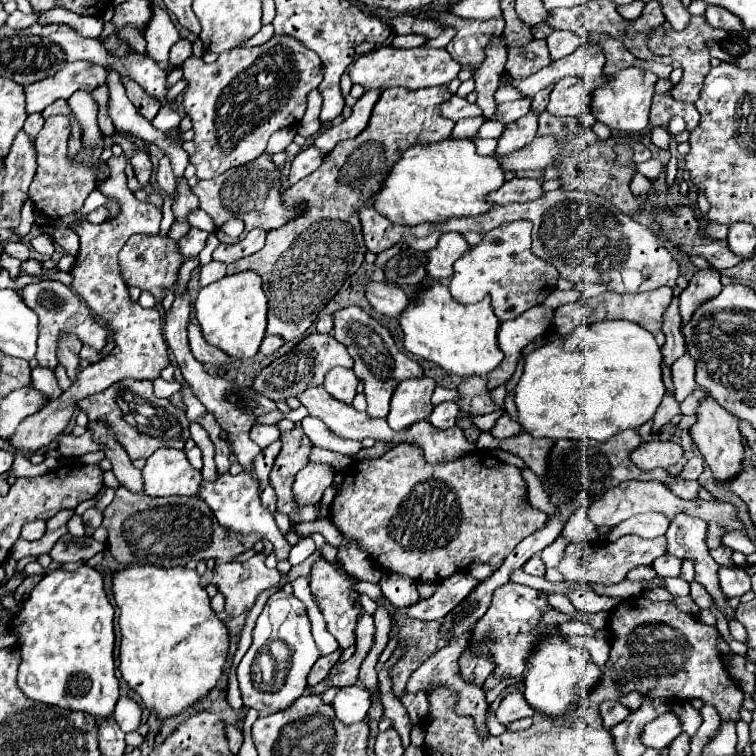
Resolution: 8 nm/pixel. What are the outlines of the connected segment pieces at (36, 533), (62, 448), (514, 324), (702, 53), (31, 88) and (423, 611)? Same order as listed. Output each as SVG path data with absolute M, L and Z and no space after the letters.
M36 520L24 525L20 537L28 541L38 540L44 535L45 530L46 522L43 520Z
M86 431L84 435L62 435L60 443L58 443L58 451L64 457L82 457L86 453L96 453L100 451L100 443L96 443L96 439L92 439L92 433Z
M536 305L536 307L528 309L526 313L522 313L520 317L512 319L512 321L504 321L500 325L498 345L506 357L500 363L500 367L488 375L490 389L502 385L504 381L508 381L512 377L512 373L516 371L518 361L520 361L520 351L552 325L552 315L554 315L554 309L550 309L546 305Z
M692 15L690 23L684 31L672 31L672 27L668 27L668 21L664 21L658 29L654 29L652 33L648 33L648 49L656 55L670 55L676 63L680 63L684 75L678 83L678 87L674 87L670 91L670 95L676 101L684 101L684 103L696 103L700 89L702 89L702 81L704 75L710 71L710 49L708 43L710 41L722 41L728 33L724 29L714 29L706 23L704 17L700 15Z
M76 61L60 69L56 75L36 81L26 87L26 111L40 113L54 99L68 99L74 91L94 91L98 85L106 85L108 71L102 65L88 61Z
M460 571L444 581L444 587L438 587L438 591L424 601L416 601L402 611L416 619L442 619L448 611L452 611L464 597L468 597L468 591L476 587L476 579L468 571Z

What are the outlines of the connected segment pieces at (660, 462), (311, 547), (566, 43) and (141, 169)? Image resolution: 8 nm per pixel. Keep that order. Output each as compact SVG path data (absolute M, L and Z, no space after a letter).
M648 441L632 453L632 461L644 471L656 469L656 467L666 469L678 463L682 455L684 455L684 449L674 441Z
M301 537L300 540L291 548L288 561L292 566L302 563L316 549L311 537Z
M552 29L552 33L546 37L546 43L548 43L548 49L550 49L552 61L556 61L560 57L570 55L580 45L580 39L570 31Z
M136 151L134 157L132 157L132 167L134 167L134 173L136 173L140 185L146 187L150 183L150 177L152 177L150 155L146 151Z

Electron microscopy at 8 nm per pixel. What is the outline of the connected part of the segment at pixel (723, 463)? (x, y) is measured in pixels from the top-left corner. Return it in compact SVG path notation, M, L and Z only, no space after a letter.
M708 393L700 399L698 409L696 409L696 417L698 417L698 421L688 429L690 431L690 437L696 443L698 451L702 453L704 461L708 463L708 467L712 469L716 481L718 483L724 483L724 481L732 479L740 471L740 467L742 467L744 443L742 443L742 435L740 435L740 429L738 429L740 419L736 419L728 411L724 411L716 403L716 399L712 399L712 395L708 395Z

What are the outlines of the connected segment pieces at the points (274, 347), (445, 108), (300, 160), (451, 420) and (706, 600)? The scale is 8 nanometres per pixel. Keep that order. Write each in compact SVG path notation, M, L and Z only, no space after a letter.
M266 335L264 337L264 341L262 341L262 345L260 345L260 351L264 353L264 355L270 355L270 353L274 353L274 351L278 351L280 347L282 347L282 343L284 343L284 339L280 339L280 335Z
M452 95L448 101L444 101L440 105L440 113L448 119L452 119L454 123L458 119L464 119L464 117L476 117L476 115L482 115L480 107L476 103L468 103L464 97L458 97L458 95Z
M306 147L306 149L302 149L302 151L294 157L294 161L292 161L290 175L288 175L288 183L294 185L294 183L298 183L300 179L304 179L306 175L310 175L316 167L320 167L322 159L324 159L324 153L318 151L316 147Z
M444 401L440 405L434 407L432 415L428 417L428 421L438 427L438 429L450 429L456 425L456 419L458 419L458 405L452 403L452 401Z
M692 581L689 585L689 595L695 601L695 603L699 605L700 609L709 609L710 607L716 608L712 597L708 594L702 585L696 581Z

